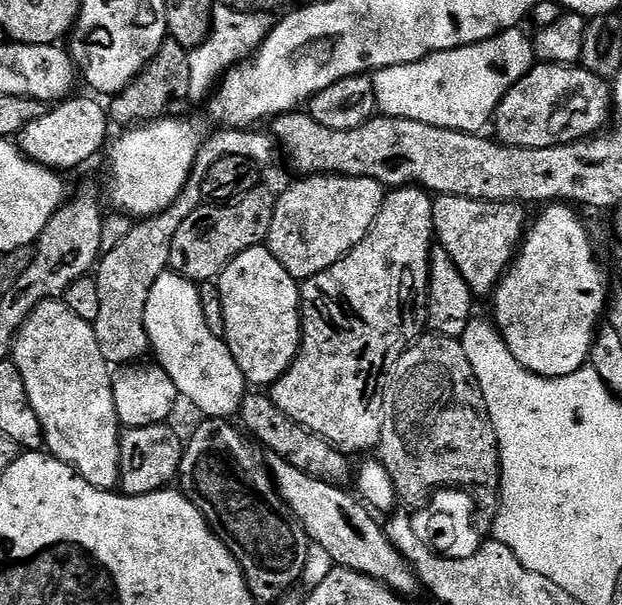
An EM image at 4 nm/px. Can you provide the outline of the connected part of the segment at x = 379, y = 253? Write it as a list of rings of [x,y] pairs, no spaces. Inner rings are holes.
[[[395,188],[386,195],[383,208],[375,220],[373,227],[376,236],[368,236],[355,246],[337,264],[333,264],[325,272],[321,272],[312,278],[302,279],[299,291],[299,313],[301,315],[301,345],[297,355],[297,370],[299,366],[299,382],[291,382],[287,390],[291,393],[291,406],[289,413],[291,419],[301,424],[305,429],[312,430],[317,436],[321,436],[327,442],[332,442],[338,450],[348,455],[356,456],[362,450],[374,451],[381,440],[383,431],[383,408],[385,405],[385,383],[389,375],[394,371],[395,365],[401,360],[401,356],[411,346],[419,341],[424,333],[427,321],[427,271],[431,268],[431,251],[433,249],[433,235],[435,234],[435,221],[433,220],[433,208],[435,203],[432,195],[422,188]]]

